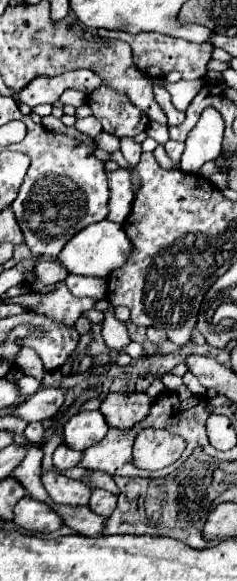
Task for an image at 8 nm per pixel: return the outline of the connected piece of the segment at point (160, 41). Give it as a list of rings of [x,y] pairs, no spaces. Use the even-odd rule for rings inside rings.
[[[97,31],[99,37],[103,39],[123,39],[125,43],[131,45],[133,49],[133,61],[135,65],[145,71],[147,77],[165,77],[171,71],[179,71],[183,79],[203,79],[207,73],[207,63],[211,59],[213,47],[209,43],[191,43],[167,35],[157,35],[157,33],[141,33],[141,35],[129,35],[123,31]]]

